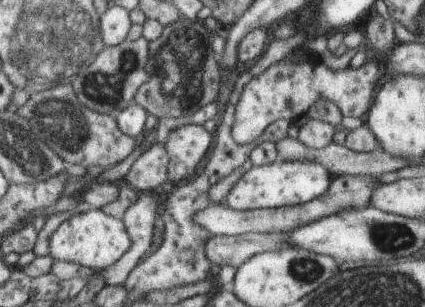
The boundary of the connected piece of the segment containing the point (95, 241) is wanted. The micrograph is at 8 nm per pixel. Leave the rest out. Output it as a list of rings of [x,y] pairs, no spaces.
[[[81,208],[62,222],[50,236],[50,255],[55,261],[71,261],[87,268],[89,273],[98,272],[118,261],[131,246],[124,222],[105,214],[101,209]]]

